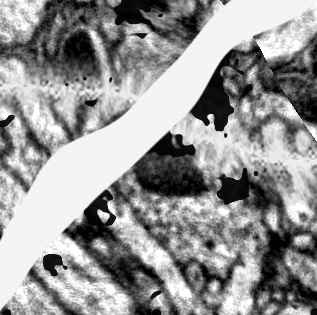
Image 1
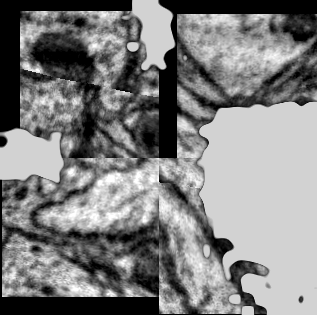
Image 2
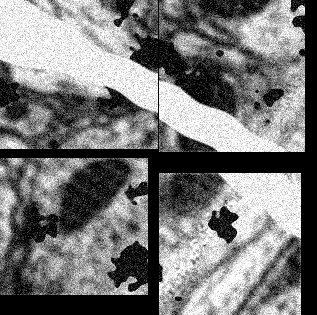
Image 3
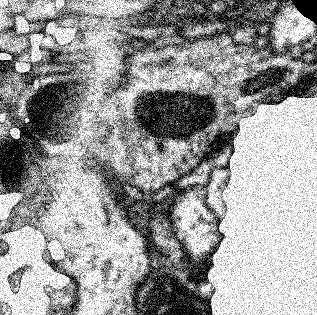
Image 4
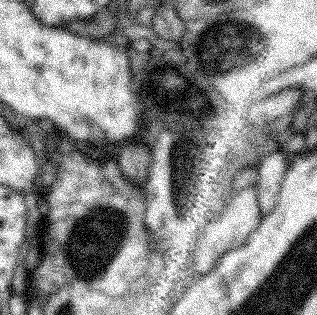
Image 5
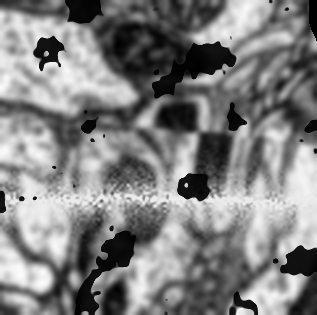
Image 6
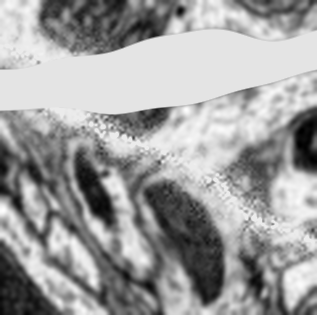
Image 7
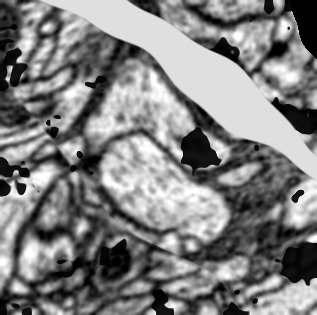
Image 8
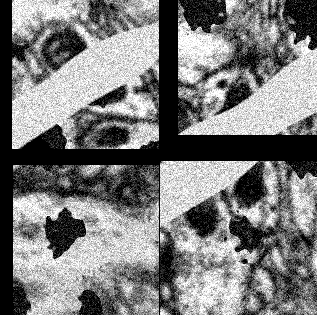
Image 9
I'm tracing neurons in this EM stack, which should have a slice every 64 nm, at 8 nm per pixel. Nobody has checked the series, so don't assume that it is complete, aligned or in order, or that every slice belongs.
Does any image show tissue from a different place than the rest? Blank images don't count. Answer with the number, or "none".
8

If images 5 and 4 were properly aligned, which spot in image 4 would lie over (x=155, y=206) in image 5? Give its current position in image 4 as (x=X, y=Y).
(x=115, y=86)

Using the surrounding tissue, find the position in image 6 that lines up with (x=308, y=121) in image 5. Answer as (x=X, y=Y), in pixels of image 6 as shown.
(x=277, y=74)

